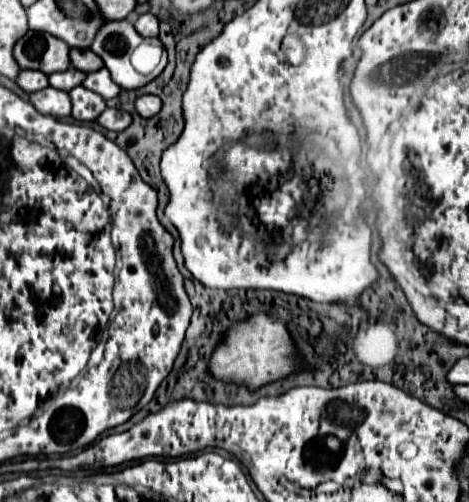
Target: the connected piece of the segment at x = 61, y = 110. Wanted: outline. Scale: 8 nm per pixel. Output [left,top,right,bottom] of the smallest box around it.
[30,86,70,118]

